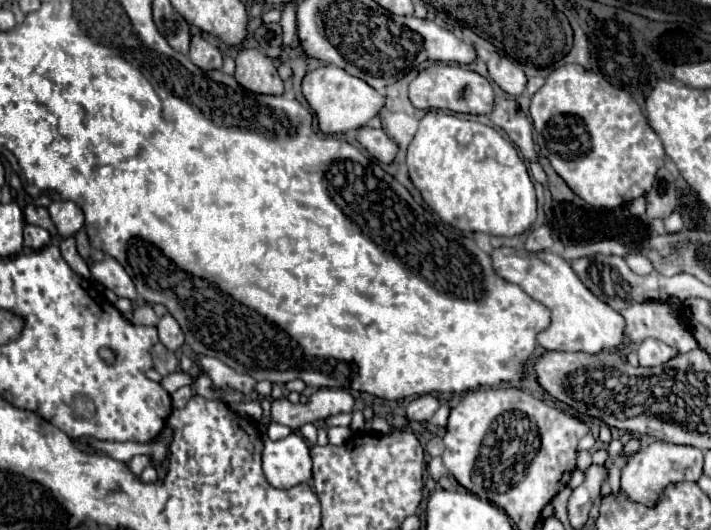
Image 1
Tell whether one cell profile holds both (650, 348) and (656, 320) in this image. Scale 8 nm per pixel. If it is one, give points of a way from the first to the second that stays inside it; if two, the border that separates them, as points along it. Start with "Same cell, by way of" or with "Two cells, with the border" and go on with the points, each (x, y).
Two cells, with the border (636, 345), (640, 344), (644, 339), (654, 338), (667, 343), (670, 347), (675, 347), (681, 354)

